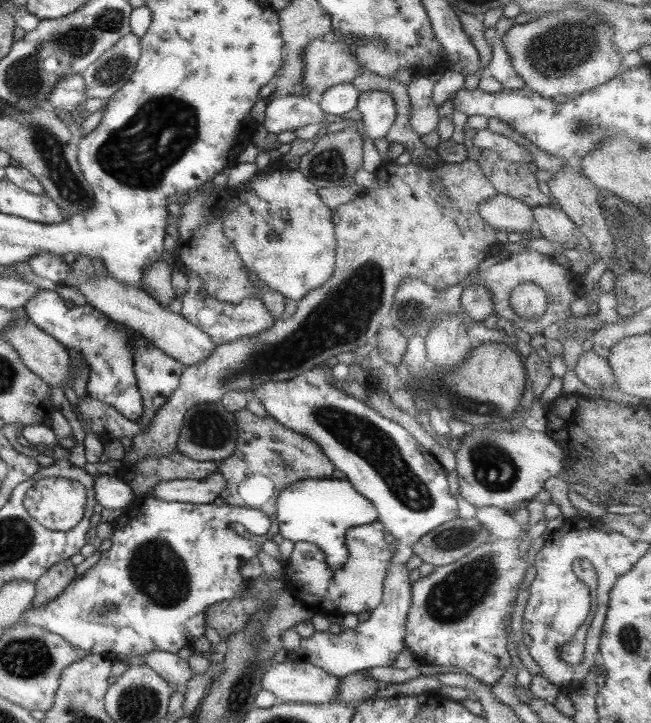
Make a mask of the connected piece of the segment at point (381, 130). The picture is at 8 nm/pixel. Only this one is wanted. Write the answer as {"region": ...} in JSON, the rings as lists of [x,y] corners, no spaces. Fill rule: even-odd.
{"region":[[[385,91],[360,93],[355,109],[361,114],[361,124],[371,140],[383,138],[395,118],[393,97]]]}

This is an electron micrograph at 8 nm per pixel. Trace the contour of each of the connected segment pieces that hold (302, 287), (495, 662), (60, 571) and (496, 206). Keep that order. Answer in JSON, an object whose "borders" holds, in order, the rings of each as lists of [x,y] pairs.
{"borders":[[[[275,170],[271,172],[256,171],[253,175],[254,181],[248,184],[248,188],[236,188],[229,193],[229,199],[223,203],[222,207],[222,225],[225,238],[229,239],[238,257],[242,260],[245,268],[251,269],[257,275],[257,278],[265,282],[268,288],[282,294],[285,298],[298,301],[309,291],[321,286],[330,276],[334,269],[334,248],[335,239],[333,234],[333,223],[331,220],[332,211],[327,208],[318,197],[317,185],[311,184],[301,172],[295,170]]],[[[518,539],[484,542],[452,564],[434,567],[433,572],[412,583],[403,641],[404,646],[413,651],[419,665],[453,666],[489,686],[493,686],[503,676],[511,662],[507,653],[505,620],[513,612],[517,589],[529,566],[525,558],[519,558],[518,543]]],[[[68,560],[57,562],[48,568],[35,582],[32,606],[41,606],[47,600],[57,598],[63,589],[74,579],[74,564]]],[[[496,192],[491,198],[478,204],[479,216],[496,231],[518,232],[525,236],[534,218],[530,206],[520,200]]]]}

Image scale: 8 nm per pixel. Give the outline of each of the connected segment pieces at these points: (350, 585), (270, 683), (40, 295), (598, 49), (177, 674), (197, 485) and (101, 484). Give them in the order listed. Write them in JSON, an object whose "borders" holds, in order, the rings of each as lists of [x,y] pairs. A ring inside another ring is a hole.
{"borders":[[[[379,521],[345,529],[344,543],[347,560],[342,568],[332,570],[325,562],[320,548],[308,542],[293,543],[292,553],[282,564],[286,592],[292,600],[301,602],[306,612],[343,616],[372,611],[382,599],[383,579],[390,565],[392,553],[385,542],[384,528]]],[[[285,660],[265,669],[260,685],[282,702],[319,704],[335,700],[338,680],[305,661]]],[[[39,289],[21,307],[37,328],[52,336],[66,349],[74,349],[89,369],[86,395],[113,407],[129,421],[138,421],[143,413],[141,396],[133,375],[133,346],[129,329],[107,318],[97,309],[85,305],[65,307],[64,300],[55,291]]],[[[577,3],[565,5],[560,9],[553,14],[539,16],[537,20],[514,24],[500,38],[511,66],[524,86],[548,99],[555,96],[573,96],[574,92],[581,94],[586,89],[597,88],[597,85],[615,77],[622,63],[622,55],[618,53],[612,41],[613,30],[607,24],[603,24],[595,14],[591,14]]],[[[154,650],[139,656],[139,658],[170,686],[174,684],[186,686],[194,675],[189,668],[187,659],[181,659],[170,652]]],[[[217,471],[203,480],[165,480],[153,487],[151,498],[164,502],[210,504],[225,489],[225,479]]],[[[100,474],[93,477],[95,502],[109,510],[124,510],[135,498],[131,488],[113,475]]]]}

